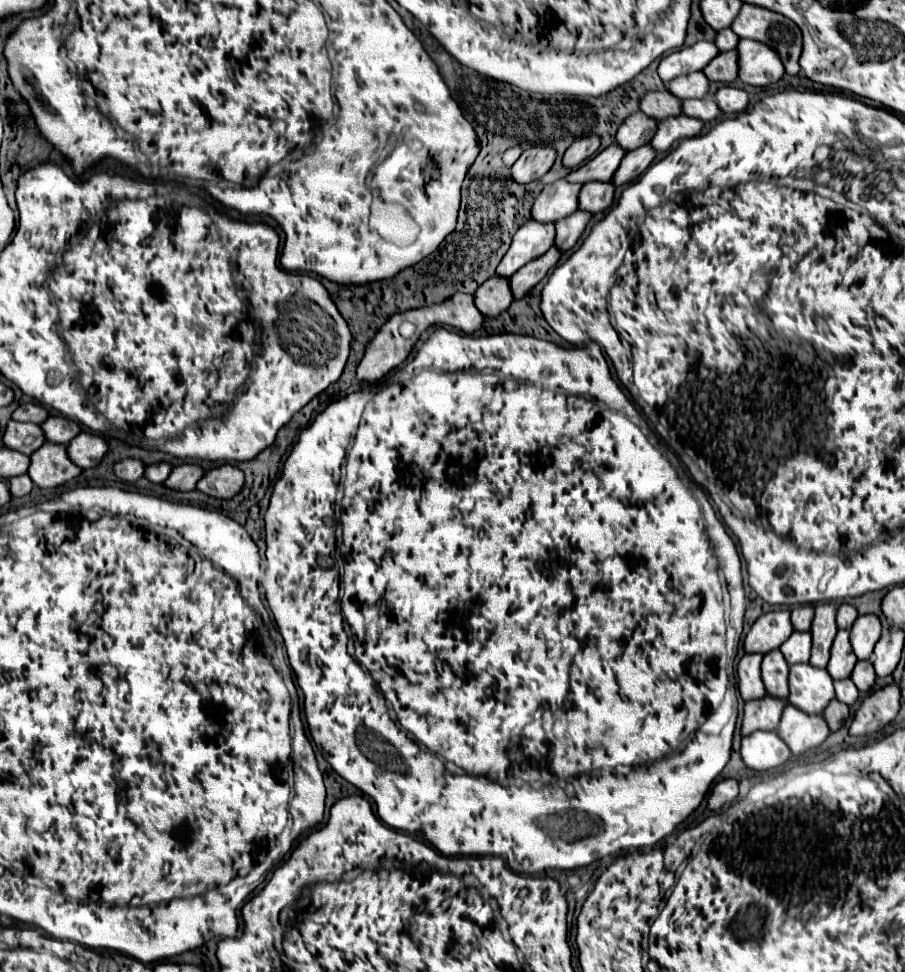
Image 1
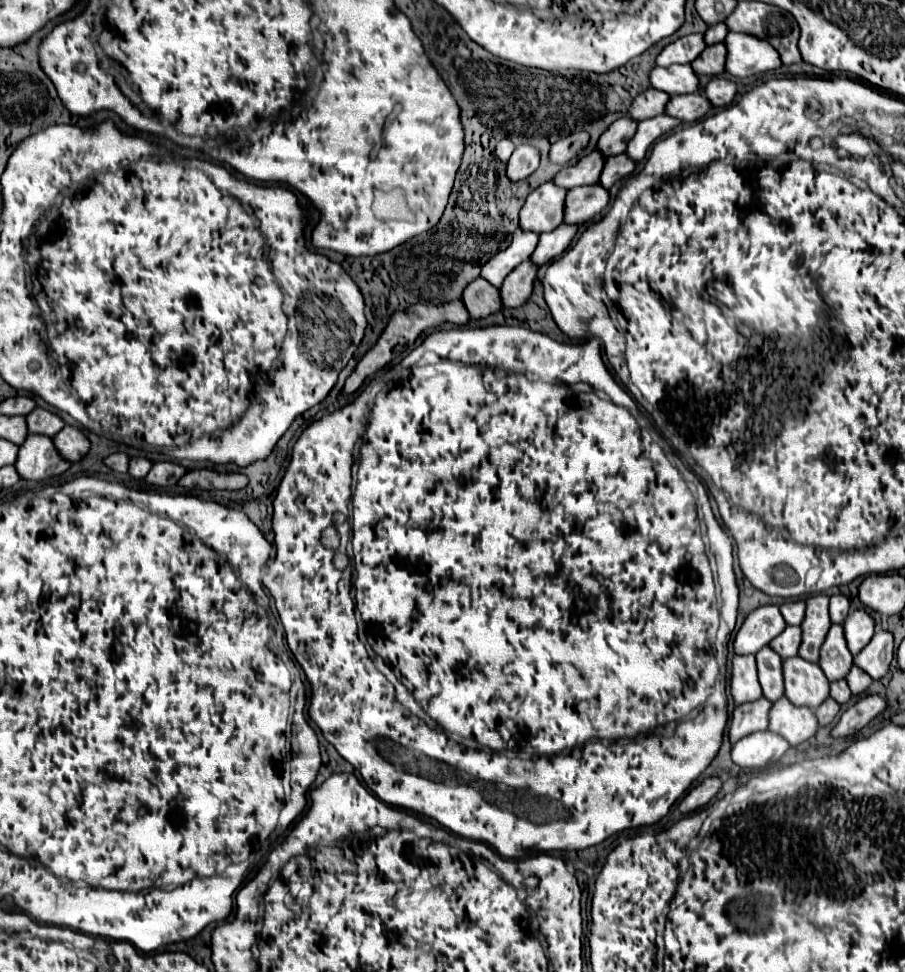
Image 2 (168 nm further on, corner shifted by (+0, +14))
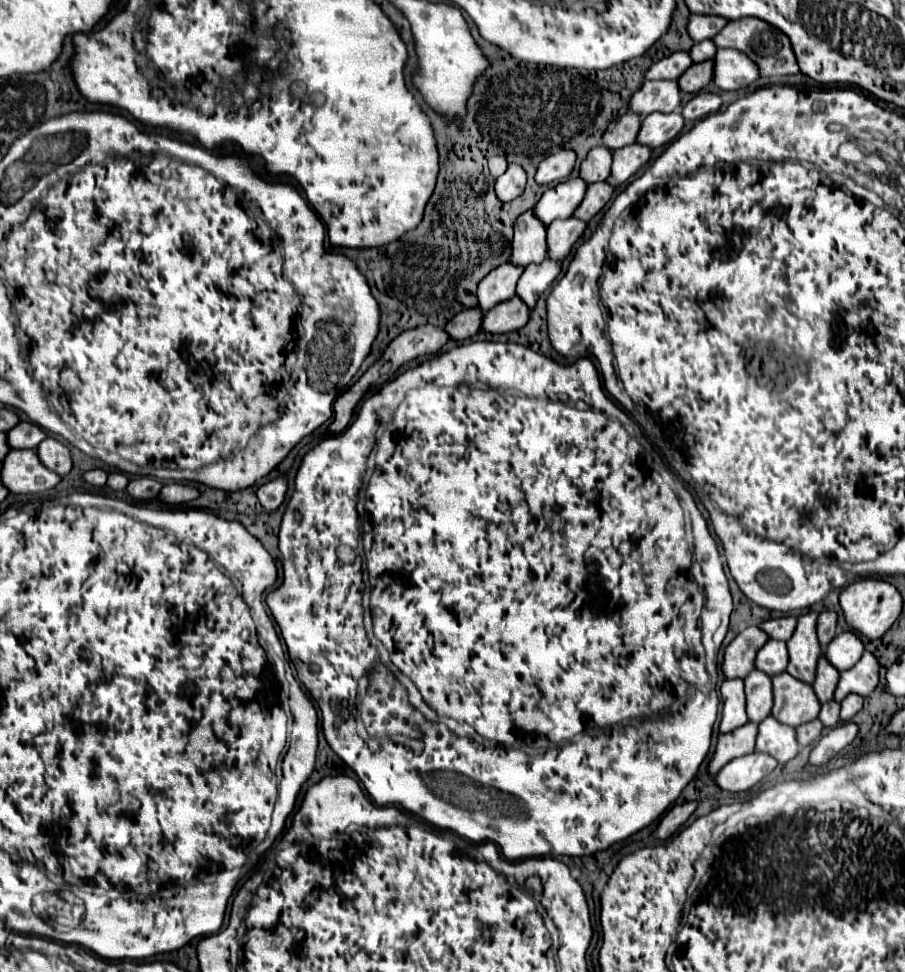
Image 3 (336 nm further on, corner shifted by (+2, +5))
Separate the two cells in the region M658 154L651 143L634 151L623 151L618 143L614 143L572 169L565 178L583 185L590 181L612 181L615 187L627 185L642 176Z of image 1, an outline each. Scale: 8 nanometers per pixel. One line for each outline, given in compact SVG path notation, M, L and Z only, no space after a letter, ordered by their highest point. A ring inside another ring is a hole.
M618 143L611 144L581 166L572 169L565 178L571 183L583 185L590 181L611 181L626 154L627 151L623 151Z
M651 143L634 151L627 151L619 168L614 172L612 183L617 187L637 180L653 164L658 154L659 152L652 147Z

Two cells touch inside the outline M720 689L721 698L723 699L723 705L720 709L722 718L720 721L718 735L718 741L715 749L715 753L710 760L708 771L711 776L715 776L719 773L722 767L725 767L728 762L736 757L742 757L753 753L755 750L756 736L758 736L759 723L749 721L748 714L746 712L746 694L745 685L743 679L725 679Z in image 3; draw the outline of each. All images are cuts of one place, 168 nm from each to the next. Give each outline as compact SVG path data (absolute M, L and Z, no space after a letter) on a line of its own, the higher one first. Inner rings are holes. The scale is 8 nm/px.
M725 679L720 689L723 705L720 709L722 718L720 721L719 731L728 733L735 731L741 725L748 722L746 712L746 694L743 679Z
M748 720L746 724L736 728L735 731L720 732L715 749L716 752L709 763L709 774L715 776L732 759L753 753L756 736L758 736L758 727L759 723Z

